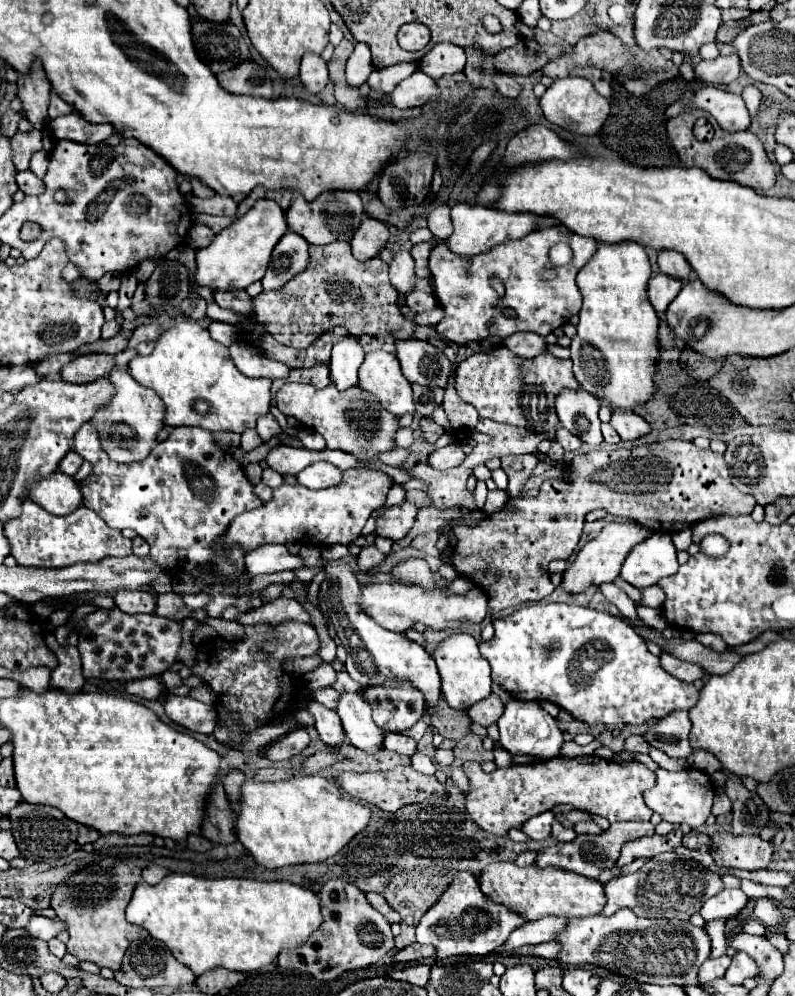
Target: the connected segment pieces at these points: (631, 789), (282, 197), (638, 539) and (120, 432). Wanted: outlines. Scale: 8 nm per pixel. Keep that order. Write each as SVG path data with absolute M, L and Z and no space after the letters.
M590 755L590 757L574 757L574 759L554 757L548 761L538 761L538 763L530 763L530 765L510 765L506 769L496 769L494 773L484 773L480 763L476 763L476 761L466 761L462 767L464 767L466 777L470 779L470 793L466 795L466 811L470 813L472 821L478 827L482 827L494 835L506 835L510 827L518 829L530 817L550 811L558 803L570 803L592 815L602 815L610 823L650 821L650 817L652 817L652 809L644 803L642 793L654 785L656 775L654 775L654 771L650 771L646 765L642 765L638 761L616 763L616 761L606 761L596 755Z
M268 191L266 193L266 197L270 197L270 199L276 199L278 201L278 205L286 211L288 209L288 205L292 203L292 191Z
M612 521L612 523L606 523L604 529L598 533L598 537L594 537L592 541L588 541L580 553L576 555L576 559L572 561L572 565L564 571L564 577L562 577L562 587L570 593L580 593L584 591L588 585L602 585L602 583L612 583L618 575L620 575L620 569L624 565L624 559L628 557L630 549L638 543L642 543L644 539L648 539L654 531L646 529L644 525L638 525L636 521L624 521L624 523L618 523L618 521Z
M112 369L108 377L112 379L116 393L110 403L102 405L96 411L96 415L90 419L90 423L94 425L94 429L102 437L102 447L112 461L120 461L120 463L140 461L150 453L150 449L156 443L156 435L164 425L162 399L154 391L150 391L148 387L138 385L126 369Z

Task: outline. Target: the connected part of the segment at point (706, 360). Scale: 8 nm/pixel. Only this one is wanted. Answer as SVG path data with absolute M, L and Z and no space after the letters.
M684 349L680 363L686 363L686 371L688 375L692 375L694 379L710 379L716 371L722 369L724 365L724 357L722 359L710 359L710 357L702 357L700 353L694 353L692 349Z

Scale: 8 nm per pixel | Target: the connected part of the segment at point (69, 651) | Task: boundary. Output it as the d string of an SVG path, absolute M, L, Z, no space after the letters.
M52 633L46 635L46 643L58 659L58 667L52 671L50 687L52 689L64 689L68 693L80 691L84 685L84 675L82 675L82 663L80 663L78 649L72 645L60 647Z

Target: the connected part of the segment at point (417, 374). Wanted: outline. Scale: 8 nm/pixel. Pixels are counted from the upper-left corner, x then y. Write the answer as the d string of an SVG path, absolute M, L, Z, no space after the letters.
M420 339L396 341L396 357L408 381L426 385L430 389L446 387L452 363L438 347Z

